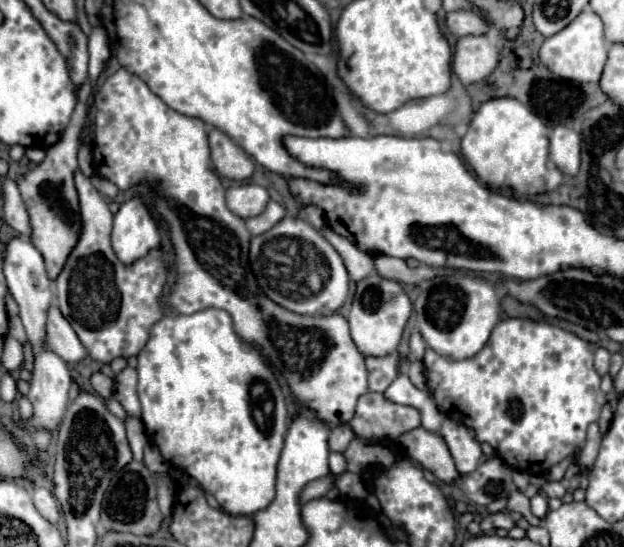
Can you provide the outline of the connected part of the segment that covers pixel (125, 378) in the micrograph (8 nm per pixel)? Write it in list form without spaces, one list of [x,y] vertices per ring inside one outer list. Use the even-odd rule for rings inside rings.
[[[125,368],[117,374],[115,378],[115,400],[121,402],[121,406],[127,410],[129,416],[141,420],[141,406],[137,400],[137,370],[135,368]]]

